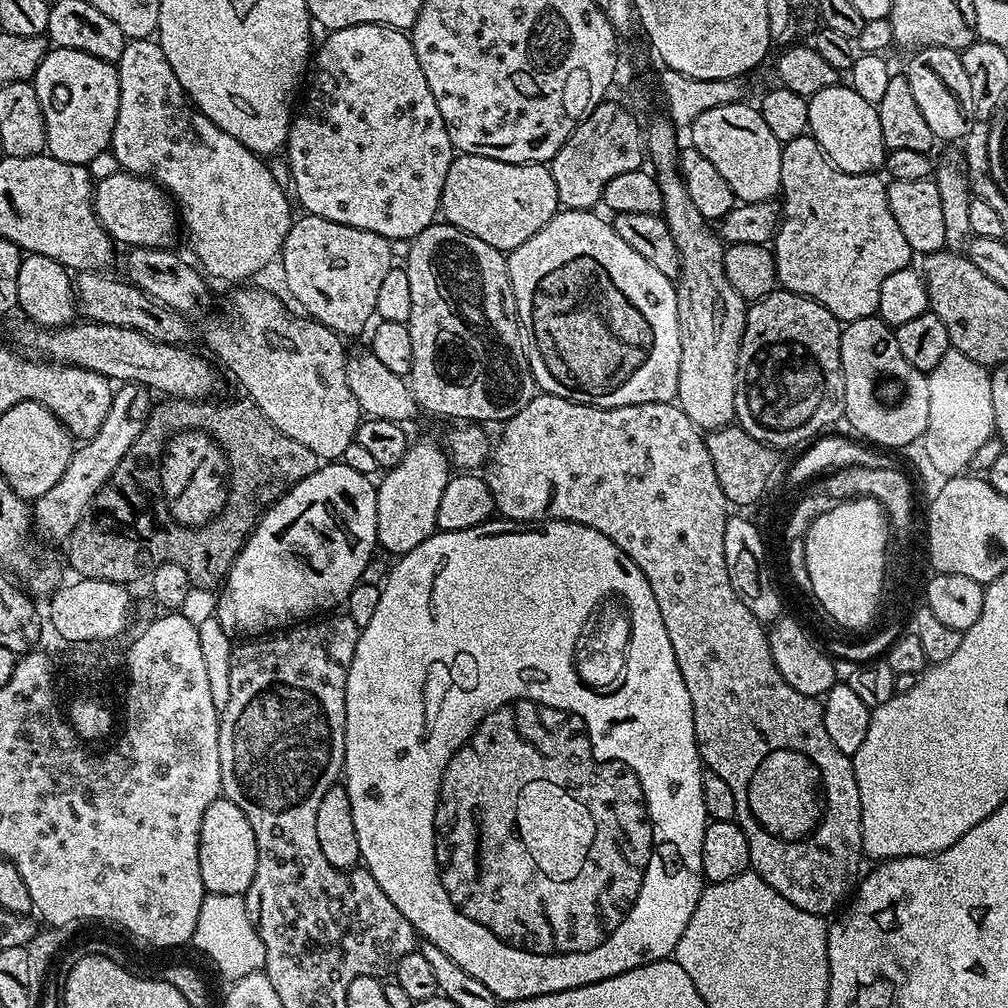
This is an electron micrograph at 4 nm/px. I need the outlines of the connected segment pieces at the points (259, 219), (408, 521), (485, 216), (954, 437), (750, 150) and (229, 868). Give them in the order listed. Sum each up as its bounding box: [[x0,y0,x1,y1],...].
[[110,39,294,280],[377,440,450,554],[440,155,560,253],[922,350,996,477],[690,102,782,204],[198,798,258,896]]

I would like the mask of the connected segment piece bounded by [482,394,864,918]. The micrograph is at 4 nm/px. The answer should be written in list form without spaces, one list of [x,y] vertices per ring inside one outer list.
[[[538,394],[533,400],[526,402],[526,406],[518,410],[518,414],[503,421],[502,428],[504,433],[501,434],[497,444],[495,441],[482,468],[484,481],[488,484],[490,494],[496,503],[496,512],[505,520],[517,522],[569,520],[571,524],[590,526],[598,530],[598,534],[606,534],[606,538],[610,538],[610,542],[618,545],[632,559],[634,566],[642,570],[646,582],[650,582],[650,590],[654,590],[658,610],[662,610],[662,622],[666,622],[666,634],[670,634],[670,646],[674,646],[674,658],[678,662],[678,670],[682,670],[682,682],[686,682],[686,690],[690,690],[690,706],[694,710],[694,734],[703,767],[718,774],[718,778],[724,779],[726,786],[730,786],[734,794],[735,823],[739,824],[740,829],[746,834],[746,842],[750,846],[751,871],[756,872],[774,890],[778,890],[778,894],[782,894],[786,902],[798,906],[798,910],[821,918],[827,917],[827,912],[835,913],[857,887],[858,877],[861,875],[860,860],[862,861],[864,851],[862,802],[858,798],[858,782],[854,774],[852,757],[842,754],[842,750],[838,750],[838,746],[834,746],[834,742],[830,739],[830,733],[826,731],[821,701],[806,694],[798,694],[798,690],[794,690],[794,686],[790,686],[790,682],[786,682],[786,678],[778,674],[778,666],[774,666],[774,658],[770,654],[770,642],[765,625],[758,618],[754,618],[750,610],[746,610],[746,602],[738,598],[730,582],[724,553],[730,505],[722,486],[718,486],[718,474],[714,474],[714,462],[710,462],[708,442],[702,435],[701,429],[697,428],[694,422],[690,422],[684,411],[672,402],[596,408],[592,404],[579,404],[573,400],[547,394]]]

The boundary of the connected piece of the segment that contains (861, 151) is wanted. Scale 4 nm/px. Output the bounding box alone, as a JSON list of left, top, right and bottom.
[808,84,886,174]

